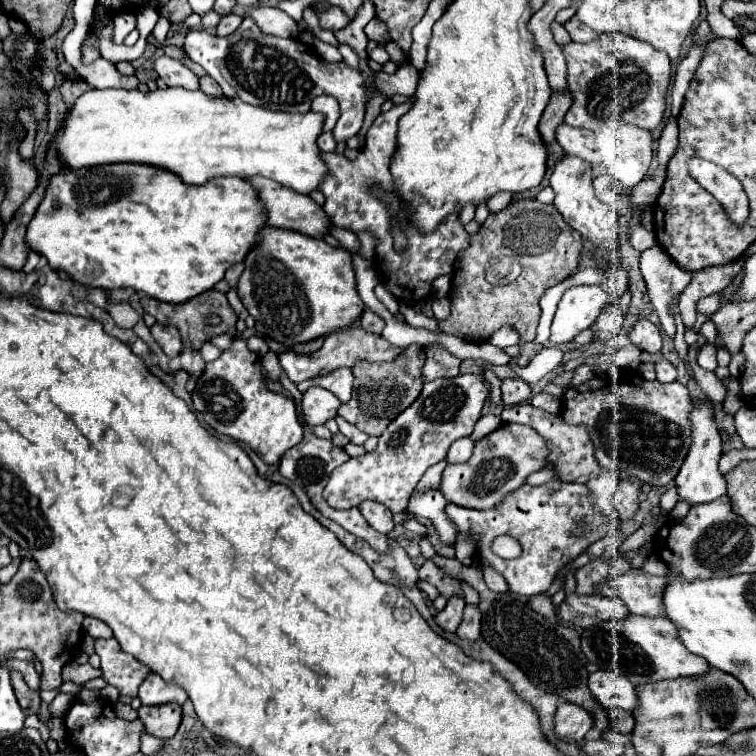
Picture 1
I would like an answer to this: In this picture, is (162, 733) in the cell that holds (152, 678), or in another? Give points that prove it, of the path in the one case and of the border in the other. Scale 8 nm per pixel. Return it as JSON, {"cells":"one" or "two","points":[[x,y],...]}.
{"cells":"two","points":[[142,706],[159,706],[166,705],[167,703],[178,703],[180,706],[182,706]]}

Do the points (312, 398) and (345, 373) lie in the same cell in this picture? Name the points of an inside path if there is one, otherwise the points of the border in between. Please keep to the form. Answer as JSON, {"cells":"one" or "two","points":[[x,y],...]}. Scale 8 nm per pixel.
{"cells":"two","points":[[302,394],[309,387],[324,387],[336,395],[341,403]]}

